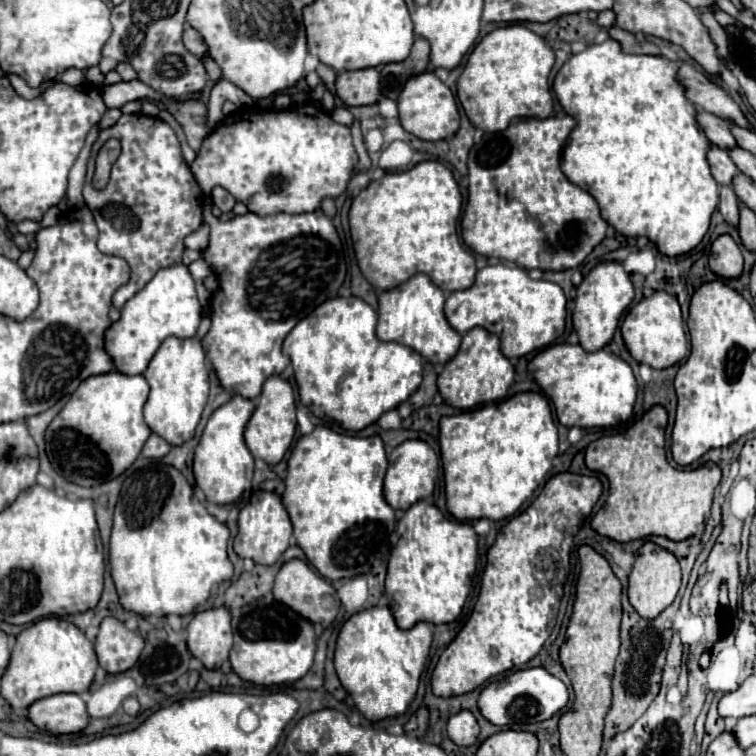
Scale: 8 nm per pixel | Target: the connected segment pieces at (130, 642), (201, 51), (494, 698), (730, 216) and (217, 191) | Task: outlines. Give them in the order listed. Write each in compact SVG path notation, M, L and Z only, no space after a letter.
M106 617L100 623L98 637L94 641L94 649L98 645L98 663L100 667L110 673L124 673L128 671L140 657L144 639L136 631L128 631L122 621L114 617Z
M186 25L186 27L184 27L182 41L184 41L186 49L188 49L190 53L194 53L196 57L202 57L202 55L206 55L206 53L208 53L208 51L206 51L206 45L204 45L204 41L202 41L202 37L200 37L200 33L198 33L198 31L194 31L190 25Z
M532 667L510 673L502 681L494 681L482 689L478 707L482 715L494 725L514 725L514 723L540 723L556 715L568 703L566 685L548 673L544 667Z
M720 187L718 211L730 225L738 225L738 197L732 187Z
M214 187L212 189L212 201L214 201L214 205L220 209L220 211L232 211L232 207L234 207L234 203L236 203L236 199L226 191L226 189L222 189L222 187Z

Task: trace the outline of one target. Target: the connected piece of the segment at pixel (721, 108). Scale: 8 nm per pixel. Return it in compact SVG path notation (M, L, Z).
M682 63L682 67L678 69L678 79L682 79L690 103L694 103L698 109L714 113L722 119L732 119L736 125L750 127L736 101L722 87L712 83L702 71L698 71L694 65Z

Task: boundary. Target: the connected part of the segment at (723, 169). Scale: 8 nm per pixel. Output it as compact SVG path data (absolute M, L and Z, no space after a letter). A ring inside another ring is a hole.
M710 145L708 153L706 153L706 159L708 159L708 163L710 163L712 177L716 179L716 183L718 183L718 185L730 185L730 183L732 183L732 177L738 173L738 167L736 167L734 161L730 159L728 151Z

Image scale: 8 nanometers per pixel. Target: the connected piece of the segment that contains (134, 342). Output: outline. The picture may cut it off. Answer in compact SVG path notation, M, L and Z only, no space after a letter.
M174 265L158 271L150 283L138 291L120 309L120 319L106 331L106 353L114 359L114 367L124 375L142 375L166 337L190 339L200 325L200 303L194 289L194 279L186 265Z

